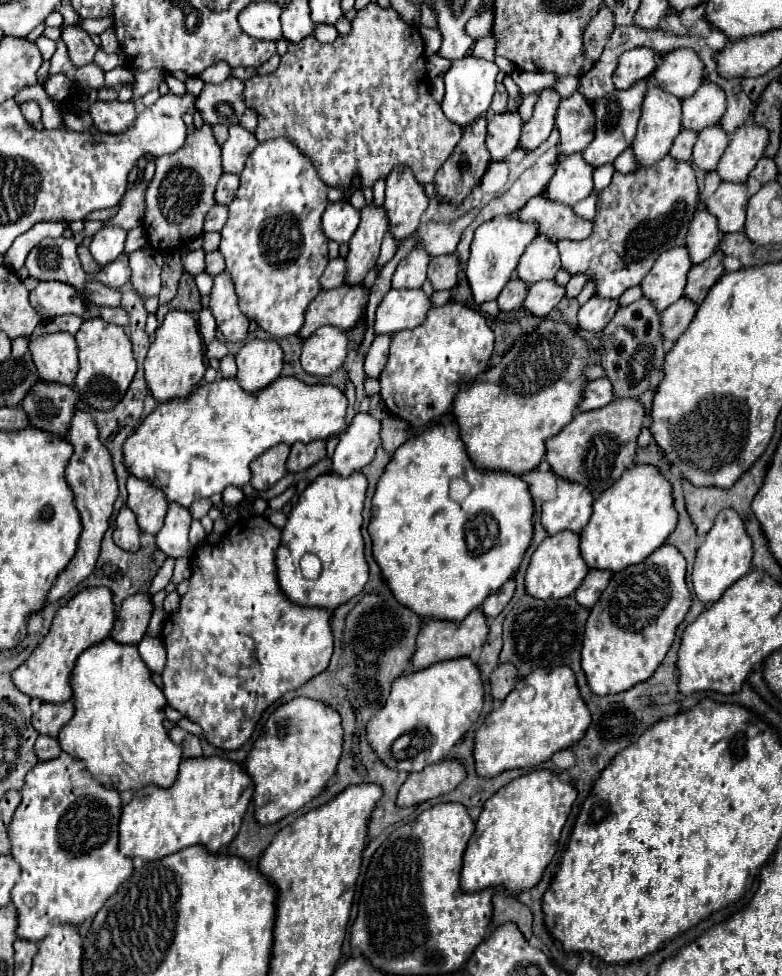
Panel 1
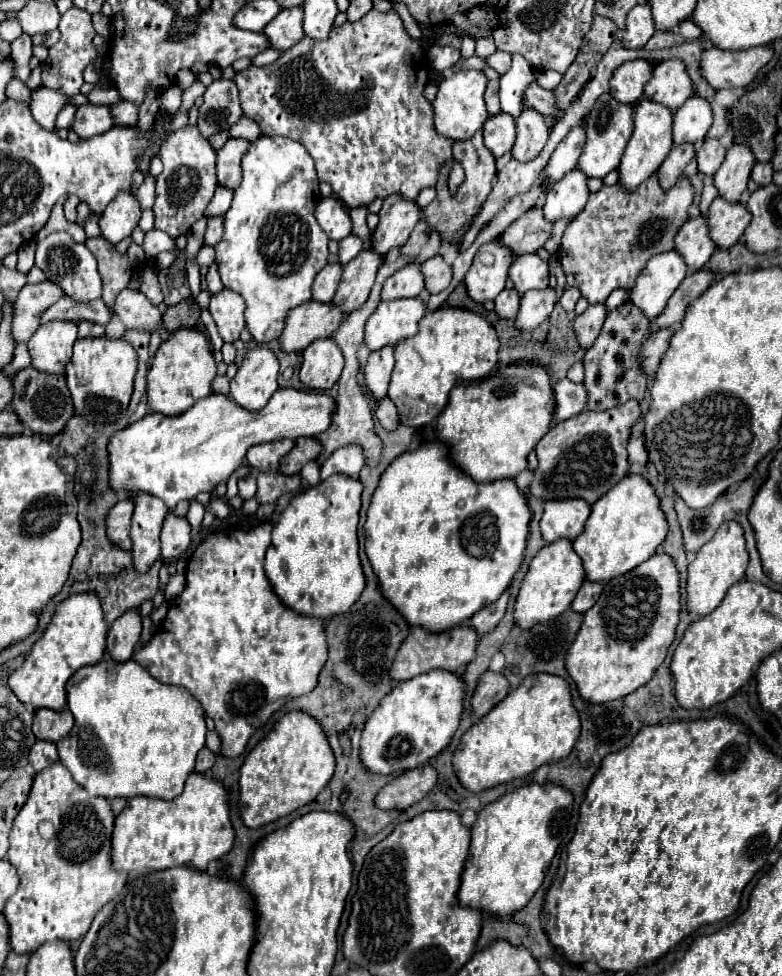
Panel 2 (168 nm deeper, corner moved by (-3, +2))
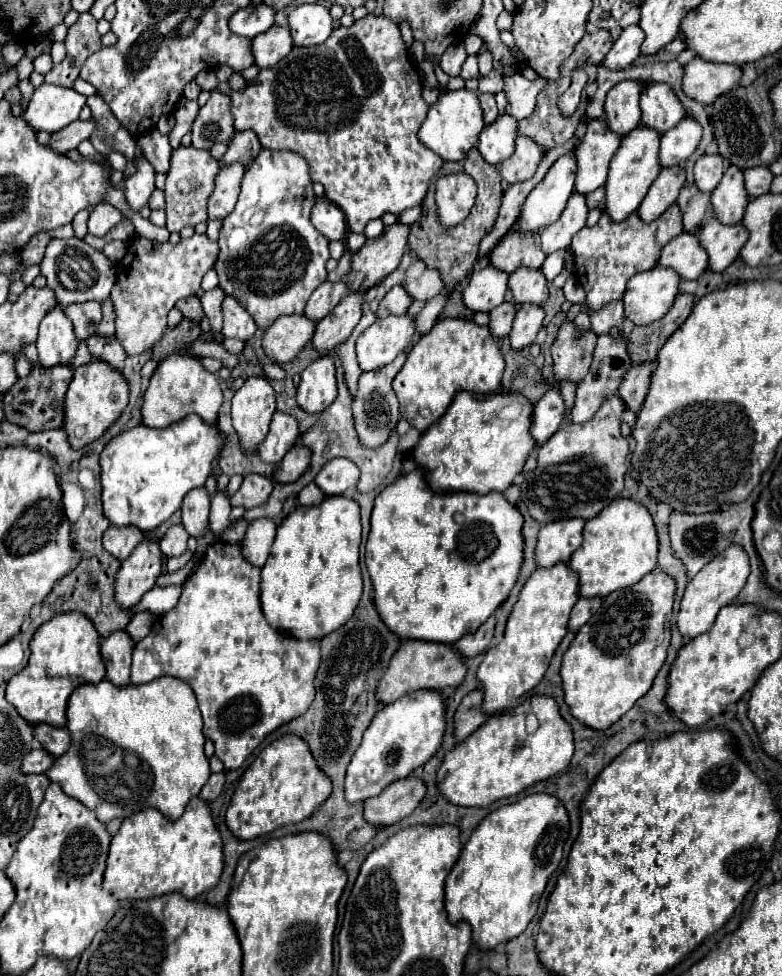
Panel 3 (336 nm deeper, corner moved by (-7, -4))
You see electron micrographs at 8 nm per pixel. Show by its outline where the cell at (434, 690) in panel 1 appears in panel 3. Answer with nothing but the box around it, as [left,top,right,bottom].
[344,692,446,802]

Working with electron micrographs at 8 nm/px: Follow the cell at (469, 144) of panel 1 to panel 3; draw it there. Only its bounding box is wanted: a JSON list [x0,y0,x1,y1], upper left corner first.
[408,148,502,284]

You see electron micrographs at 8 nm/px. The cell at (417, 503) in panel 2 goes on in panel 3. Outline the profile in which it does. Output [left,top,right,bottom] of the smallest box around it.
[366,468,524,644]

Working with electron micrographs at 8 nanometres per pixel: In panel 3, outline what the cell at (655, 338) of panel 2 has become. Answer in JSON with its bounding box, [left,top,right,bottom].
[620,362,656,412]

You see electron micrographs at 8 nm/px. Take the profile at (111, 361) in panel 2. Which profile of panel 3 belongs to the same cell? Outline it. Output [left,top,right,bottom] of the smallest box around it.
[64,360,130,448]

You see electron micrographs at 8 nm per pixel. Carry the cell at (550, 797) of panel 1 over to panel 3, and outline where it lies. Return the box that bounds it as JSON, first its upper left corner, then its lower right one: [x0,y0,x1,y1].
[446,792,570,950]

